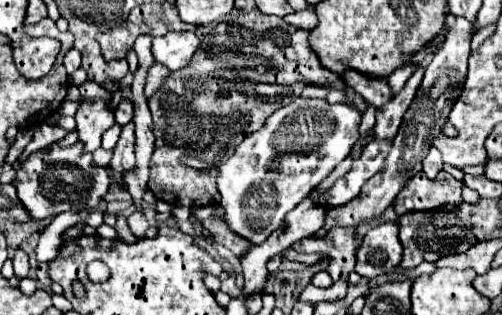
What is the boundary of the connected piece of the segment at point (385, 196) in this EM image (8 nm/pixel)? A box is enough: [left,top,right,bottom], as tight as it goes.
[316,17,472,237]

